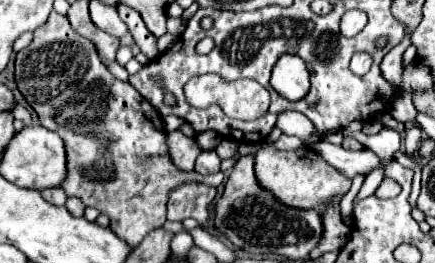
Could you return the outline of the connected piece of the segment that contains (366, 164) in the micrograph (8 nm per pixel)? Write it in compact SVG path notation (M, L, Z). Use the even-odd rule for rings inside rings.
M321 141L317 145L311 145L313 151L317 151L329 165L339 169L345 177L355 177L355 175L367 175L373 167L377 167L379 159L373 151L361 149L361 151L347 151L341 145L331 145L327 141Z

